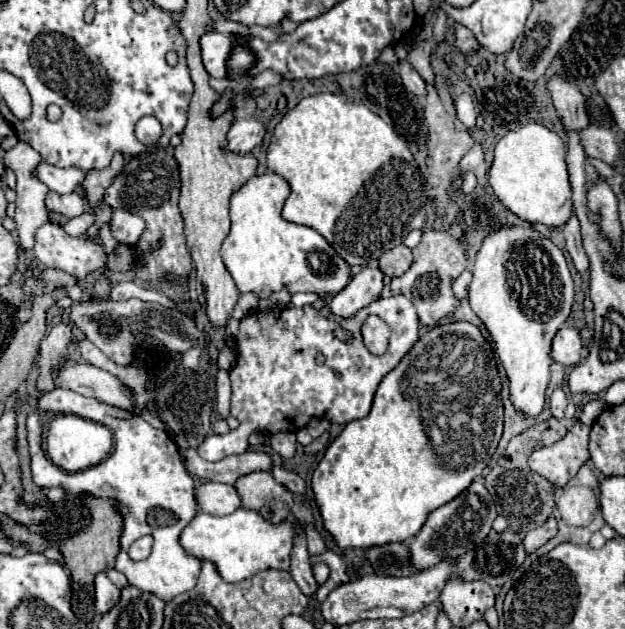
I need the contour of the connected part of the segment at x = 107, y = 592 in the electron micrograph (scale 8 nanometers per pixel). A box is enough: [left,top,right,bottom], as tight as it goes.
[94,573,120,613]

